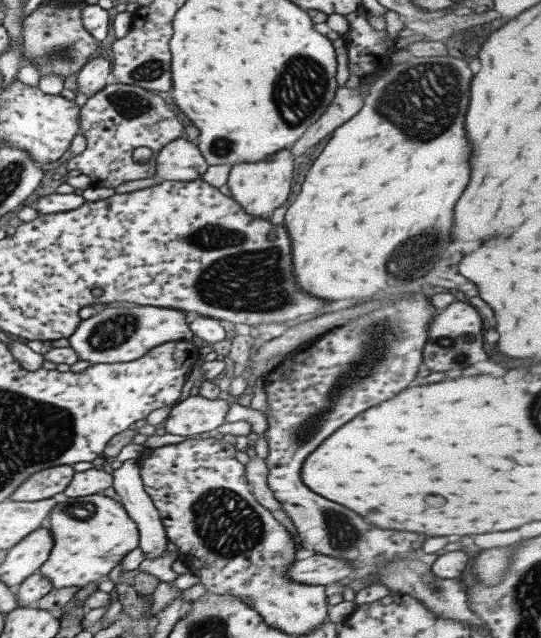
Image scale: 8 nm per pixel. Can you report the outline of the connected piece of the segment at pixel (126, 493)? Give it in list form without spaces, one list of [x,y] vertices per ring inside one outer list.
[[[132,458],[129,461],[123,461],[123,465],[113,471],[113,489],[119,495],[121,505],[127,510],[128,516],[136,523],[139,531],[140,540],[139,547],[141,547],[145,554],[145,559],[155,559],[161,557],[167,552],[166,531],[161,521],[158,509],[150,495],[144,489],[144,483],[140,475],[139,459]]]

